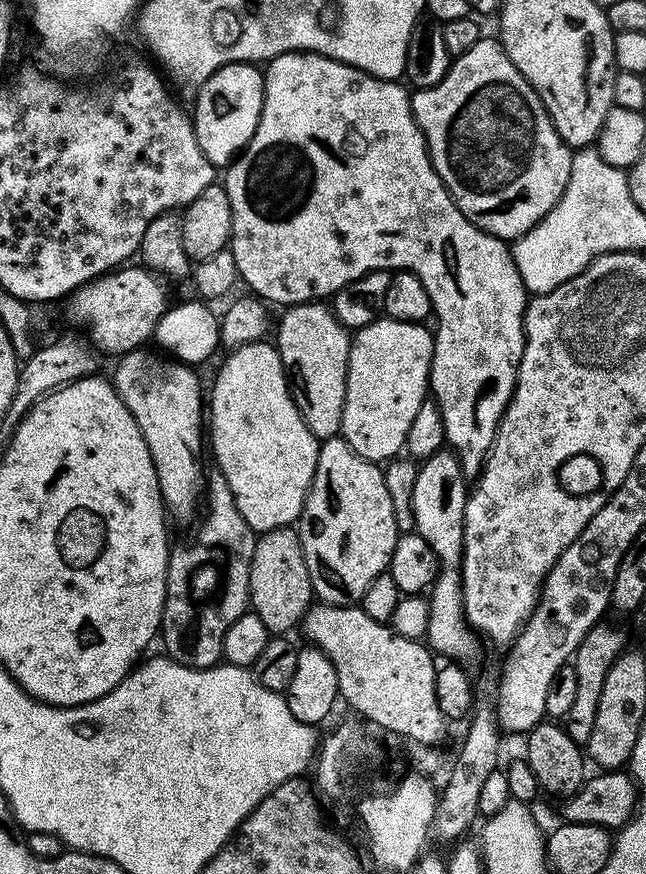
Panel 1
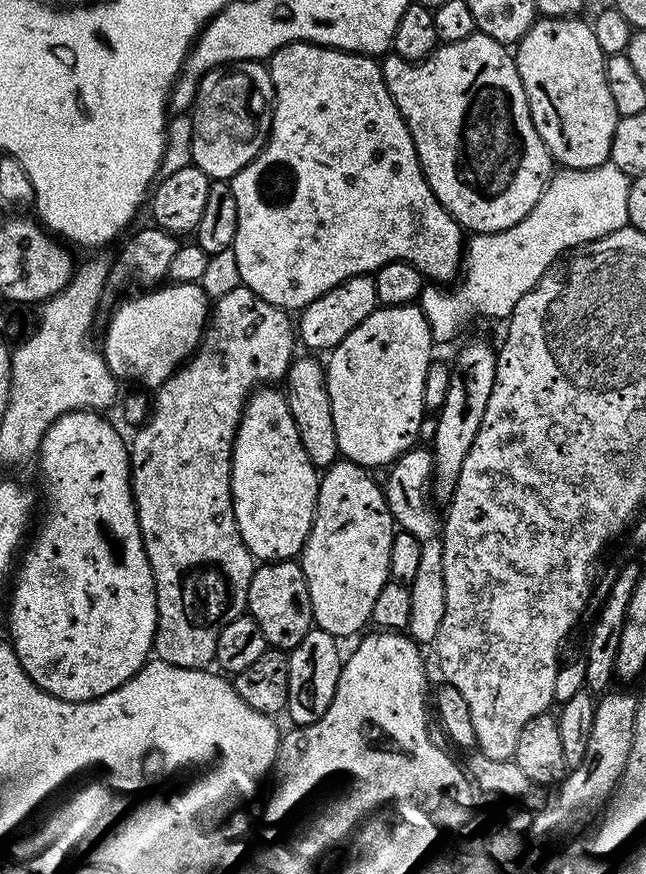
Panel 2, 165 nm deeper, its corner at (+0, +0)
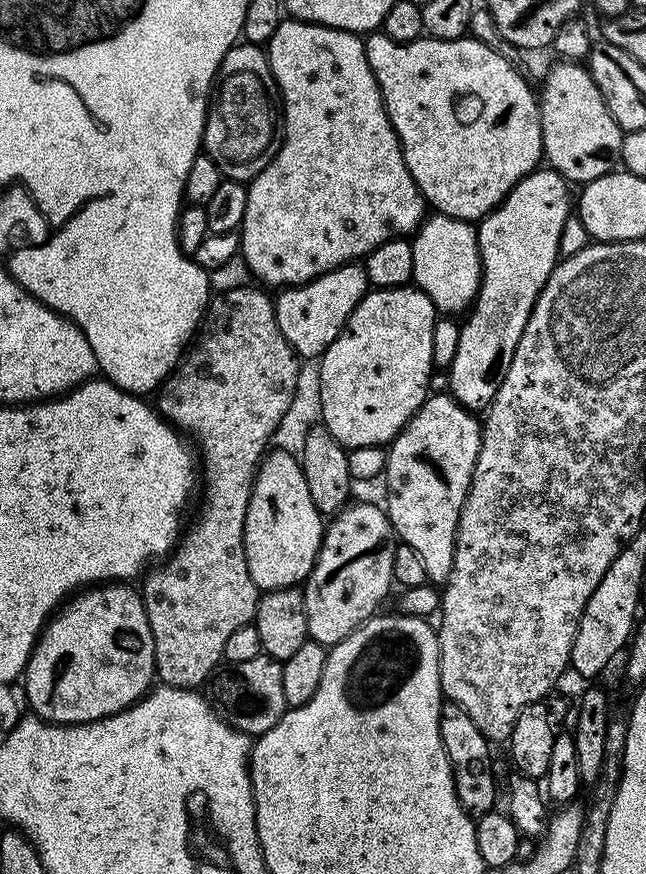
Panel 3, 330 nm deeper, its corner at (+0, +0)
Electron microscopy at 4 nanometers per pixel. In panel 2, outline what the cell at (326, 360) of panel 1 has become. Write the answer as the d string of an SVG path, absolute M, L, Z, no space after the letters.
M293 359L286 377L286 395L290 414L294 414L294 422L298 426L298 438L302 438L302 450L310 458L317 470L323 470L341 459L338 450L338 434L334 434L334 414L330 410L330 394L328 378L323 363L316 360Z

